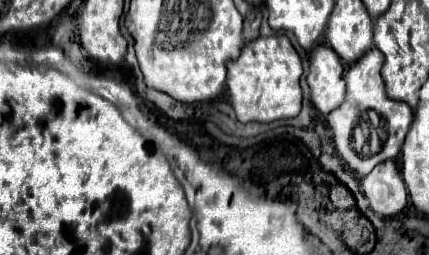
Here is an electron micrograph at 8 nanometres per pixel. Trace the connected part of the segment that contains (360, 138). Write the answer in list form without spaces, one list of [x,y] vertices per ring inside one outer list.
[[[371,48],[363,54],[357,62],[353,62],[345,72],[347,94],[339,108],[327,114],[327,124],[333,130],[333,142],[341,160],[357,172],[359,178],[369,174],[375,164],[385,162],[389,158],[397,158],[405,136],[413,122],[413,110],[407,102],[397,102],[387,98],[383,80],[381,80],[381,66],[385,58],[377,48]]]

